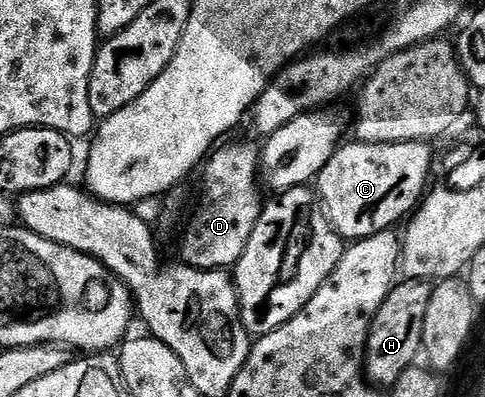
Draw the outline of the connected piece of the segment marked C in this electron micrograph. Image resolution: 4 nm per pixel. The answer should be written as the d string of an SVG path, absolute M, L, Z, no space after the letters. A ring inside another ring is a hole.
M422 140L396 144L350 143L340 146L333 154L333 158L325 162L325 166L319 171L314 181L313 188L317 193L317 200L322 207L323 214L333 226L336 234L343 237L344 241L354 242L369 238L378 232L394 229L399 219L402 221L410 217L419 207L429 188L427 179L431 176L432 145Z

